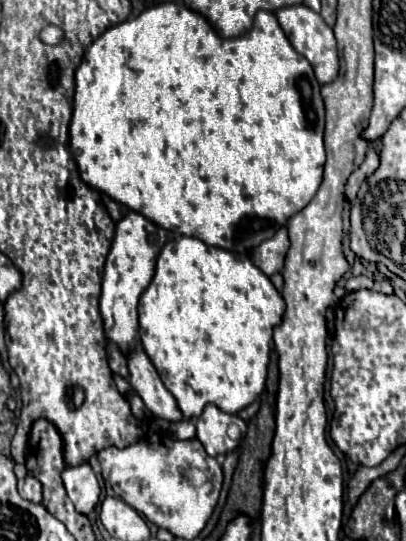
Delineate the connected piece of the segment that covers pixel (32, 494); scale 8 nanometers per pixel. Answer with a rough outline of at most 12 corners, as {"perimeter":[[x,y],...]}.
{"perimeter":[[25,476],[17,488],[25,500],[41,502],[41,482]]}

